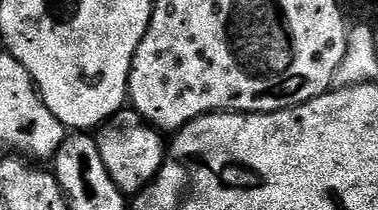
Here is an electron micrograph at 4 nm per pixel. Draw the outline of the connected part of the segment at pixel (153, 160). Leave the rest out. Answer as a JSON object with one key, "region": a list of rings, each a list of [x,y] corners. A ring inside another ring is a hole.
{"region":[[[123,110],[107,120],[97,129],[96,139],[100,158],[104,158],[104,167],[108,174],[112,174],[112,182],[116,182],[116,186],[124,194],[137,194],[143,188],[149,188],[162,168],[162,161],[168,151],[167,145],[162,145],[163,133],[146,123],[133,110]]]}

